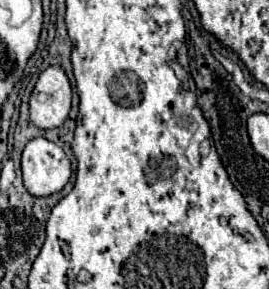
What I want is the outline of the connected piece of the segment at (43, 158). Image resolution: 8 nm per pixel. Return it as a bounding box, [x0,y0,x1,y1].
[21,138,71,196]

